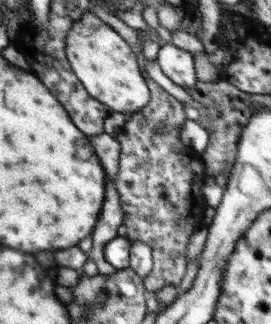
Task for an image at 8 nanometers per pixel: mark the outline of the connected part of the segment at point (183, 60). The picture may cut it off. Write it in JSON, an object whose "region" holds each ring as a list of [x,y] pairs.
{"region":[[[172,43],[165,44],[160,48],[156,61],[164,75],[176,85],[183,88],[194,87],[197,82],[194,58],[190,52],[180,49]]]}

